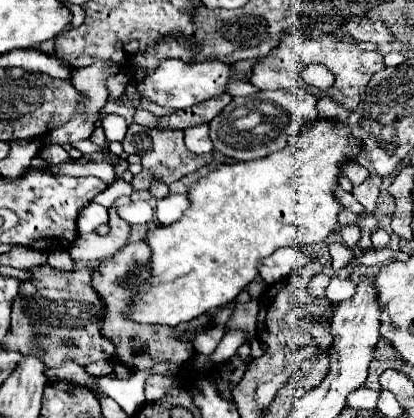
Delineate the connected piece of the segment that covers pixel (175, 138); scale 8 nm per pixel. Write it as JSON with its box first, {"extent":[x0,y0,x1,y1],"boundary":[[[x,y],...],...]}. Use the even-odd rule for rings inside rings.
{"extent":[121,124,231,190],"boundary":[[[131,124],[127,128],[125,140],[121,144],[123,144],[123,152],[137,154],[141,158],[143,170],[139,174],[135,174],[133,180],[129,182],[131,188],[135,188],[135,190],[147,190],[153,180],[161,180],[165,184],[171,184],[171,182],[181,180],[183,176],[187,176],[199,168],[209,166],[211,162],[219,162],[219,164],[231,162],[231,158],[223,156],[221,152],[209,152],[203,156],[191,154],[183,142],[183,130],[157,130],[157,128],[149,128],[149,126],[141,126],[141,124]]]}

